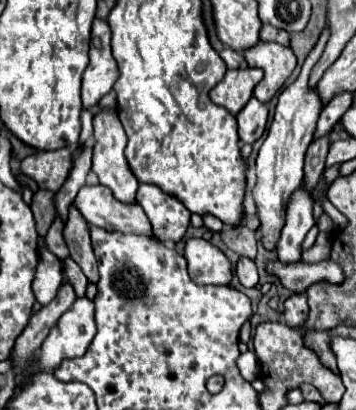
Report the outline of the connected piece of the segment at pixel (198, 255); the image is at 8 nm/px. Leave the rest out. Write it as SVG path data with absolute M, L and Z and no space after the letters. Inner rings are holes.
M191 238L185 242L185 260L189 264L189 276L195 284L229 284L233 266L227 256L203 238Z

